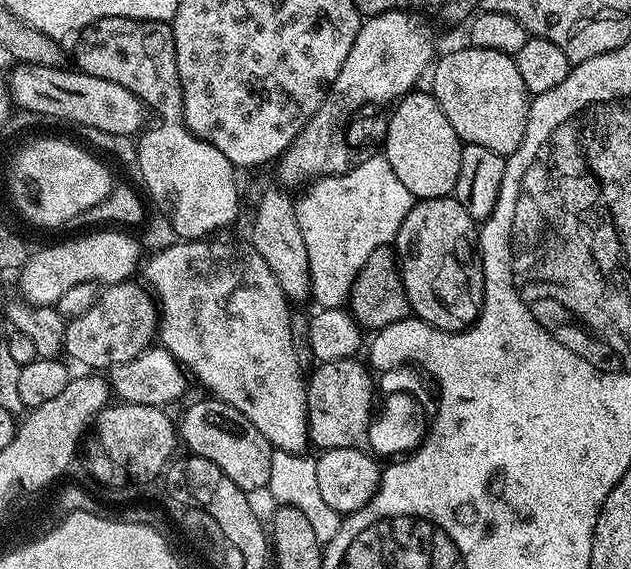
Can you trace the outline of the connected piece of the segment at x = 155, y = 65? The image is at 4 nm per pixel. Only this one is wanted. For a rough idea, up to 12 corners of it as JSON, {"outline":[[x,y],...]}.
{"outline":[[102,17],[75,36],[79,70],[180,127],[172,28]]}

